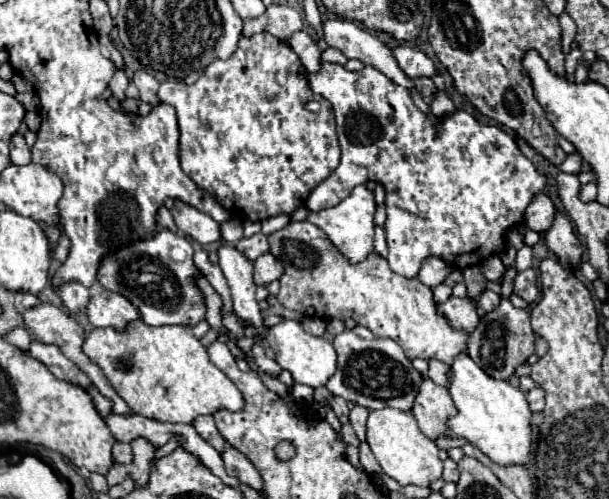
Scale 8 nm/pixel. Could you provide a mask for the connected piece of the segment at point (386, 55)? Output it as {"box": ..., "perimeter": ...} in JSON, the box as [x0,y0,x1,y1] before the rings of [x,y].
{"box":[324,19,414,89],"perimeter":[[[348,19],[324,21],[324,39],[330,47],[340,49],[348,59],[358,59],[364,65],[376,67],[396,85],[406,89],[414,87],[414,81],[398,67],[392,49],[358,23]]]}

